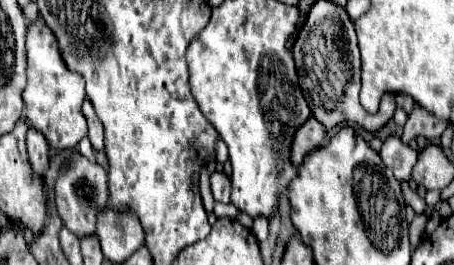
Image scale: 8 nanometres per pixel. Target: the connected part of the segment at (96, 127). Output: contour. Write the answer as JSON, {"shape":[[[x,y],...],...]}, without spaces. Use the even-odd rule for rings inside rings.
{"shape":[[[86,99],[84,105],[82,105],[82,111],[84,111],[84,117],[88,121],[88,139],[92,143],[92,149],[96,151],[102,151],[104,149],[104,131],[102,131],[102,123],[98,119],[98,115],[94,113],[94,107],[92,103]]]}

